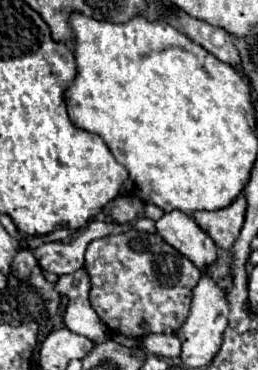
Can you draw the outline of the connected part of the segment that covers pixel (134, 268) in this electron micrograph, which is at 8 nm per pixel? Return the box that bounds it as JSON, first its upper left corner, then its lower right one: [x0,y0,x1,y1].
[86,230,202,338]

